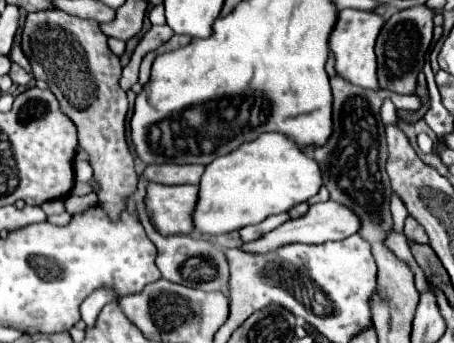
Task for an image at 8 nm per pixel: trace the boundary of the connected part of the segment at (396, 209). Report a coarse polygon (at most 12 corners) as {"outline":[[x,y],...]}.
{"outline":[[397,195],[391,197],[391,213],[395,231],[403,233],[407,209]]}

